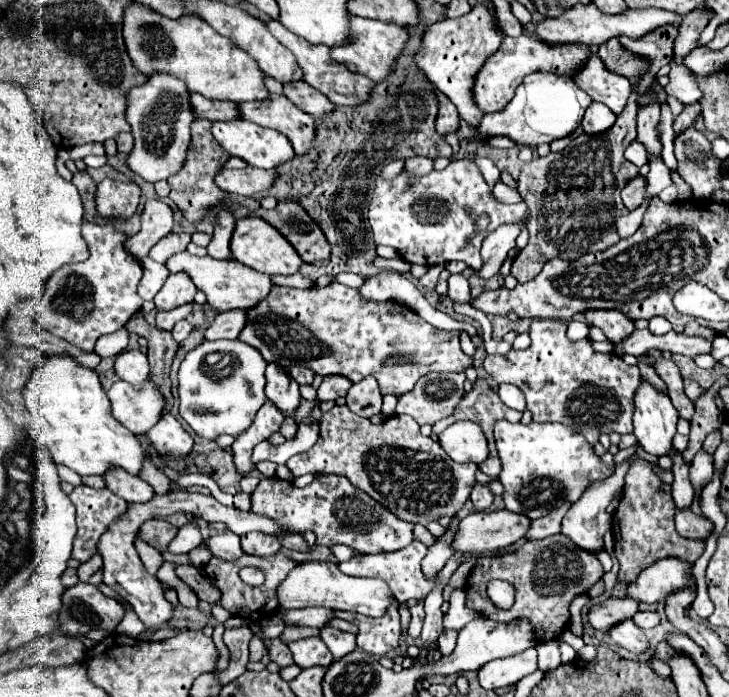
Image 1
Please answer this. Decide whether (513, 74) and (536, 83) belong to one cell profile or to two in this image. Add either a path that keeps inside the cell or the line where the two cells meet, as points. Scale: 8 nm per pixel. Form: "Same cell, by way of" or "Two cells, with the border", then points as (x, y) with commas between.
Two cells, with the border (485, 114), (495, 113), (504, 109), (514, 98), (520, 83), (529, 74), (548, 72), (555, 73), (556, 75), (571, 76)

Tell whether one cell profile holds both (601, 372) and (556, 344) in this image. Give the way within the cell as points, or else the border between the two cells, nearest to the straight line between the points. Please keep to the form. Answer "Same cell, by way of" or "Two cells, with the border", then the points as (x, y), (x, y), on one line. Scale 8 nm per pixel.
Same cell, by way of (576, 368)

